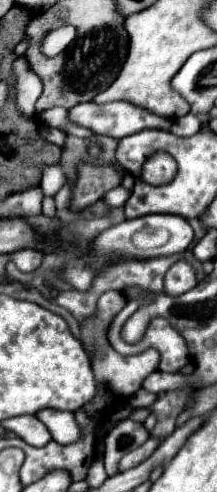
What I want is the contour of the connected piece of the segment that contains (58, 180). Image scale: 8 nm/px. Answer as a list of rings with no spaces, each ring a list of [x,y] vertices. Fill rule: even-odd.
[[[62,162],[44,168],[44,176],[42,176],[42,182],[40,182],[44,196],[54,196],[64,184],[66,184],[66,172],[62,168]]]

